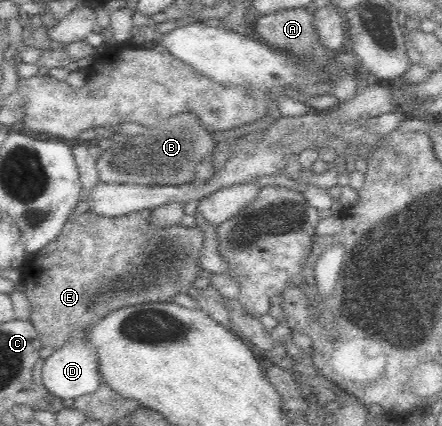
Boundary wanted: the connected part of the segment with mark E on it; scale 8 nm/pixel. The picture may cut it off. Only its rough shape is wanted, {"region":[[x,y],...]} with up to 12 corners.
{"region":[[148,210],[72,214],[23,264],[59,350],[116,306],[204,275],[204,232]]}

